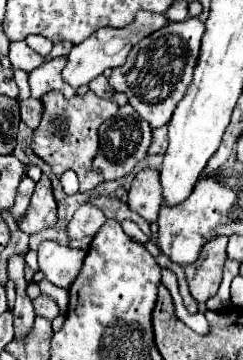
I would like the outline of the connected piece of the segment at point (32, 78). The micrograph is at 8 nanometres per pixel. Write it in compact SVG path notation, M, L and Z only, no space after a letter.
M57 57L57 59L51 59L29 73L29 85L31 85L33 99L39 99L51 91L61 91L65 97L75 95L71 85L61 81L61 69L65 67L65 63L67 63L65 57Z

